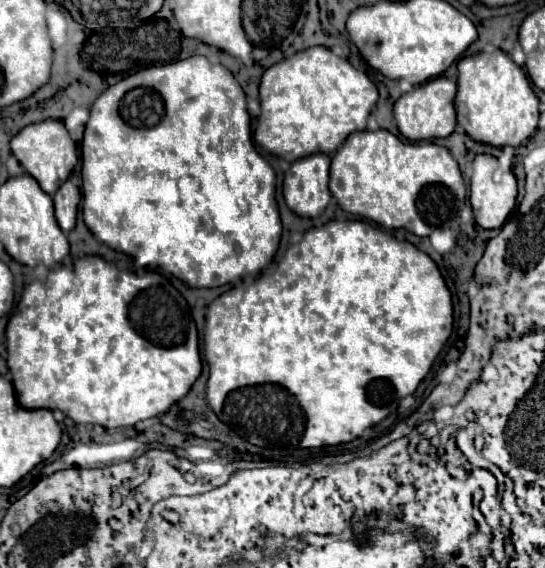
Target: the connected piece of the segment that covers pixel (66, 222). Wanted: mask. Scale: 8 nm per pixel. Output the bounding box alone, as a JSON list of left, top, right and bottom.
[53,180,81,232]

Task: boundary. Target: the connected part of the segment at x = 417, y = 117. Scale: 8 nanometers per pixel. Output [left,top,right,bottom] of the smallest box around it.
[395,76,457,140]

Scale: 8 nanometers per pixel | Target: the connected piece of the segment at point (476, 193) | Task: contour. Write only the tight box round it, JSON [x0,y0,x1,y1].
[469,154,517,228]

